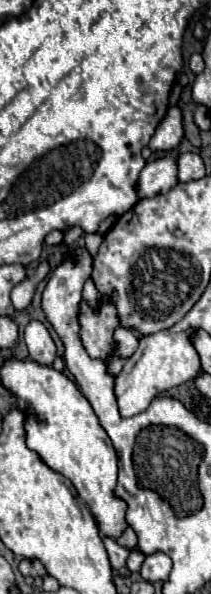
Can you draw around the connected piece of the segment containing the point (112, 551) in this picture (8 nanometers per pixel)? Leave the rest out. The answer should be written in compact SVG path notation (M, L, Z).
M103 538L103 544L105 544L105 550L107 550L107 554L109 554L109 562L111 562L111 566L113 566L113 572L119 574L121 578L129 578L131 572L129 572L129 568L125 566L125 564L127 564L129 550L123 548L123 546L119 546L113 538Z

